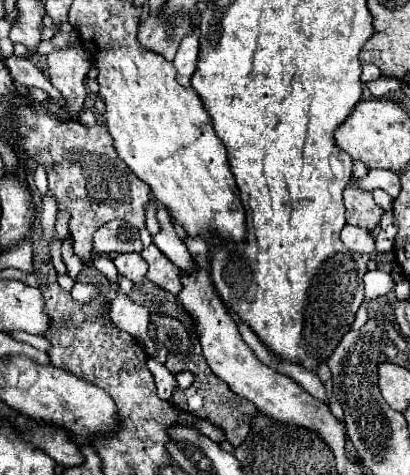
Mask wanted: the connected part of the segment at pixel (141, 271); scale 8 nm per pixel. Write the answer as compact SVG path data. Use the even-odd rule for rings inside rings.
M124 253L124 255L116 255L114 257L114 265L118 269L118 273L126 279L130 279L134 285L140 285L145 278L148 265L140 253Z

